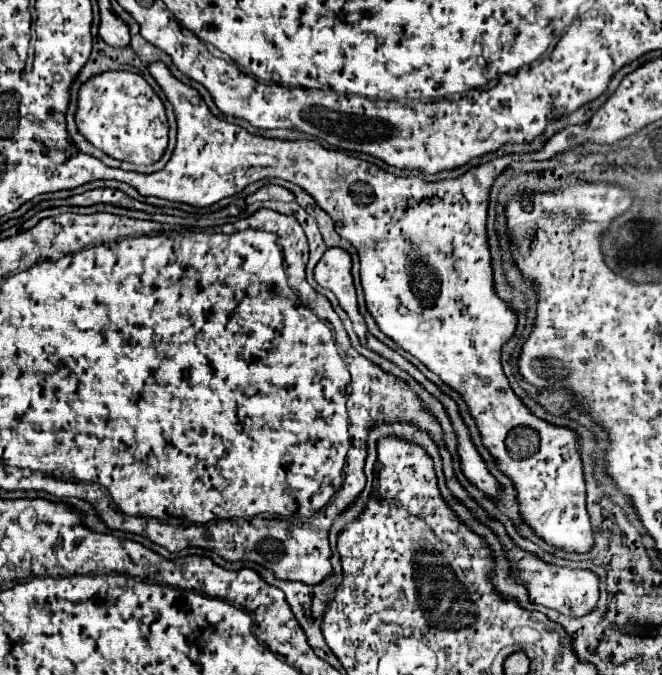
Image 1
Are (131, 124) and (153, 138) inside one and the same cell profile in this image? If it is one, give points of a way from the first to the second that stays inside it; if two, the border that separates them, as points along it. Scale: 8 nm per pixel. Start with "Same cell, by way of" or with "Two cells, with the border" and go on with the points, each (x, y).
Same cell, by way of (137, 139)

